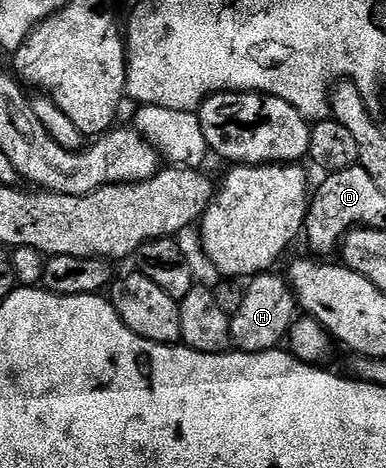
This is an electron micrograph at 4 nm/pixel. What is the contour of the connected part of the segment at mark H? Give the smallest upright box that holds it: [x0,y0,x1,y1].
[230,272,296,352]

